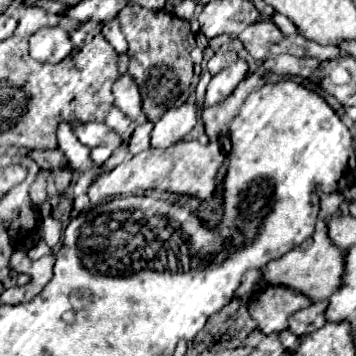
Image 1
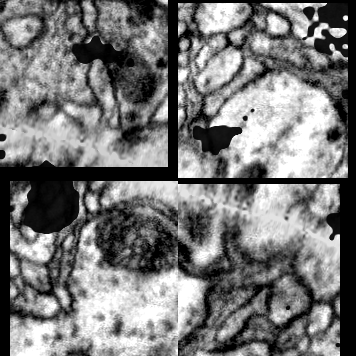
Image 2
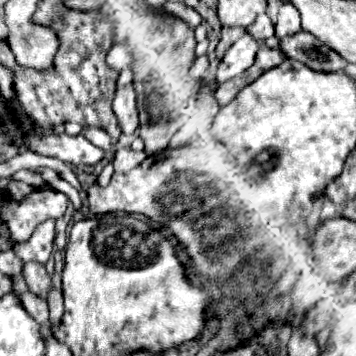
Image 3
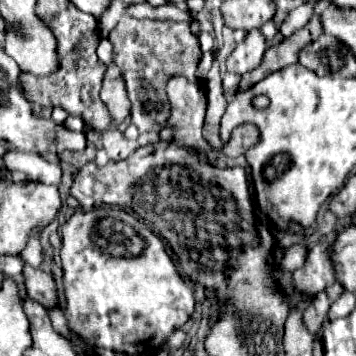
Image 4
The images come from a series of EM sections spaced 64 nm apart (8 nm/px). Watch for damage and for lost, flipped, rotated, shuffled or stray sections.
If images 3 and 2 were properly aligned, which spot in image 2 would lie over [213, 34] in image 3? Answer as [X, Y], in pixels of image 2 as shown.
[198, 39]

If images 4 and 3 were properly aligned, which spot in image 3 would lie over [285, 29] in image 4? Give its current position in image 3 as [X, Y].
[279, 26]

